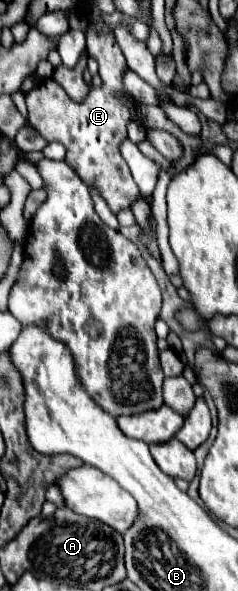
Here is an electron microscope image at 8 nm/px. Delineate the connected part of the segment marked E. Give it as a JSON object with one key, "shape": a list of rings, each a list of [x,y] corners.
{"shape":[[[95,18],[89,24],[87,48],[91,54],[95,54],[99,62],[99,76],[103,80],[101,88],[91,88],[83,102],[75,102],[55,80],[49,78],[41,80],[29,94],[25,94],[25,102],[29,108],[31,126],[47,142],[61,142],[67,150],[65,162],[75,168],[75,172],[81,176],[81,180],[85,180],[89,188],[95,188],[103,196],[111,210],[119,212],[121,208],[129,208],[129,204],[139,196],[129,166],[119,152],[119,144],[127,136],[127,122],[131,116],[125,104],[115,98],[115,94],[125,92],[121,84],[121,74],[127,64],[121,48],[113,38],[111,28],[101,18]]]}

